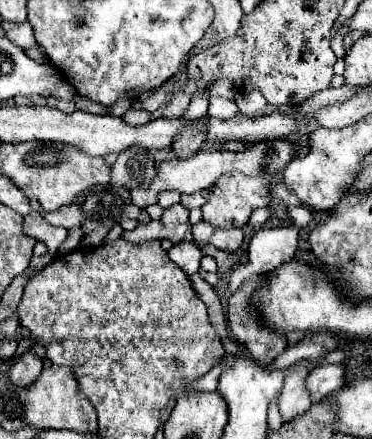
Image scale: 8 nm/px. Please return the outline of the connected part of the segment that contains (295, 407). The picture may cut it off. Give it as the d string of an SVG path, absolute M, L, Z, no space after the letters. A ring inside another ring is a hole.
M291 367L285 375L285 385L279 395L279 413L283 421L291 421L297 415L305 413L311 407L311 395L307 395L307 387L303 379L307 379L309 369Z

